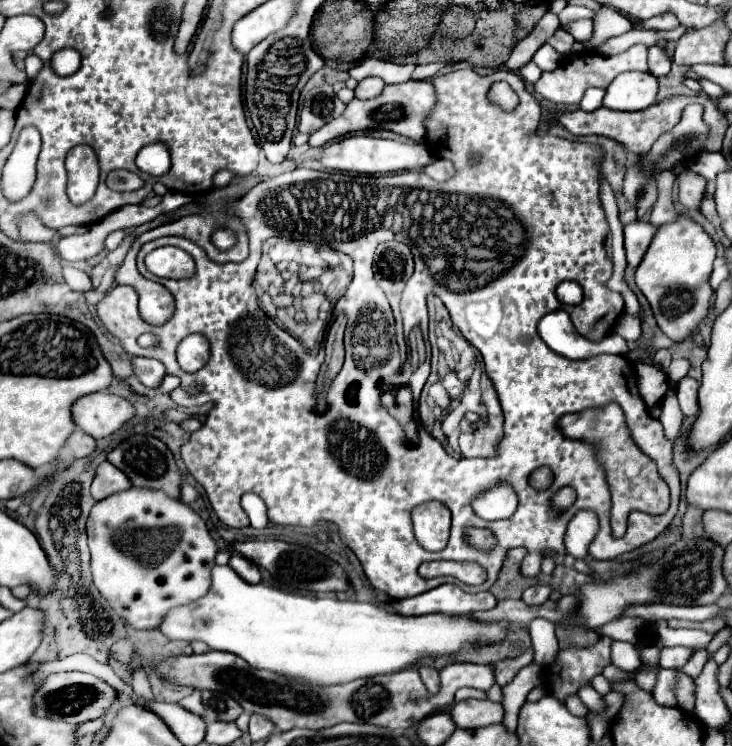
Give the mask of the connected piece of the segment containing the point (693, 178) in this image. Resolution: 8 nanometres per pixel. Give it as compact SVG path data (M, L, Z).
M684 171L678 175L678 189L680 189L680 203L690 211L698 209L698 203L706 193L706 179L694 171Z

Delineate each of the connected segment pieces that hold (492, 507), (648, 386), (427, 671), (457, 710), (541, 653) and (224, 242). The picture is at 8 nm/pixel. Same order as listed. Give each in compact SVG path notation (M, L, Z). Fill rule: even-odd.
M500 485L500 487L490 489L490 491L484 493L482 497L478 495L478 497L472 501L471 505L476 515L486 521L503 520L510 518L515 513L516 505L518 505L518 497L516 497L516 493L512 491L512 487Z
M642 361L636 363L636 375L638 375L640 395L648 411L652 411L669 389L668 375L660 371L654 363L642 363Z
M420 667L418 673L420 673L424 685L428 687L428 691L436 693L438 687L440 687L440 675L438 675L438 671L434 667Z
M476 699L458 701L450 711L452 721L460 729L474 729L474 727L486 727L492 723L500 723L502 715L504 715L502 705L492 703L488 699L486 701L476 701Z
M538 617L530 623L530 637L534 645L534 663L548 665L558 653L558 641L554 635L554 623Z
M220 229L214 233L214 245L220 249L230 249L234 245L234 233L230 233L228 229Z

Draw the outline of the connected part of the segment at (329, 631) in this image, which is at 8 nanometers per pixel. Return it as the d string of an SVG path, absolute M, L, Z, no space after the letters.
M214 565L212 569L212 585L210 591L200 597L196 603L188 603L184 607L174 607L164 615L160 627L164 637L176 641L202 641L210 649L228 651L256 669L268 669L280 675L300 677L318 685L338 685L348 683L360 677L394 673L408 665L412 665L420 657L428 655L454 655L464 647L464 643L496 643L504 639L506 629L502 623L476 623L468 617L448 617L448 615L420 615L420 617L404 617L374 603L360 601L340 601L330 597L306 597L276 589L266 583L248 583L244 581L232 567Z

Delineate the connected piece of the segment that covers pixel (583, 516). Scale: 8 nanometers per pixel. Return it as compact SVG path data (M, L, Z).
M578 511L566 529L564 544L567 554L585 558L598 530L599 521L594 511Z

